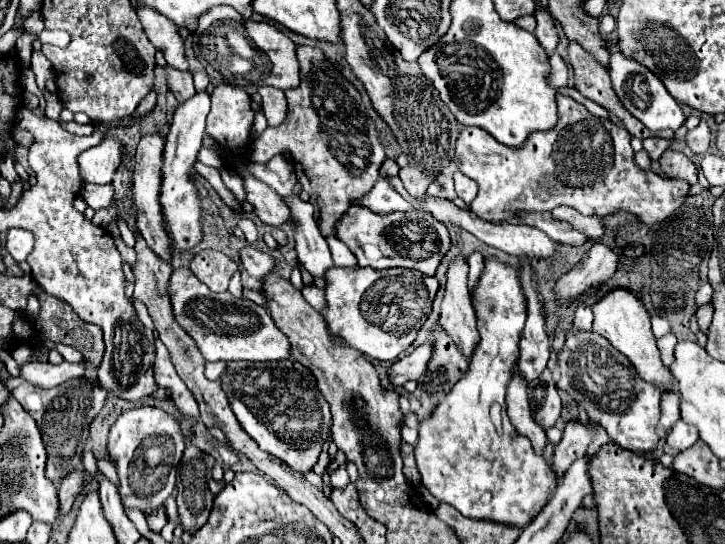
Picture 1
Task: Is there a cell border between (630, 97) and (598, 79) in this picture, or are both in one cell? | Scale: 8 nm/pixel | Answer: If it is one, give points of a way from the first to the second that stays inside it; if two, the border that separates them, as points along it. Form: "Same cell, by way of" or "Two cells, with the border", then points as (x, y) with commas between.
Two cells, with the border (607, 67), (611, 87), (614, 89), (619, 103), (622, 103), (622, 106), (632, 116), (635, 116), (651, 131), (669, 129), (675, 131)

